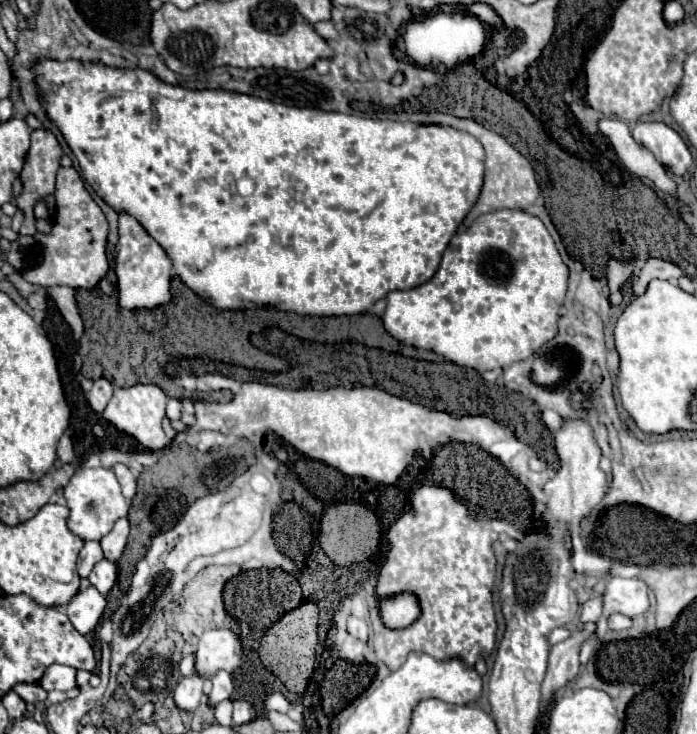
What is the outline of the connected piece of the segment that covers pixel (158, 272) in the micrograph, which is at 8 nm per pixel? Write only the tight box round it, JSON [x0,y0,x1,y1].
[115,213,173,309]

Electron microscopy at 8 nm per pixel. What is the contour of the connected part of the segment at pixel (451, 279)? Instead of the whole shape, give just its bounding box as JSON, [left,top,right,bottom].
[383,209,567,373]

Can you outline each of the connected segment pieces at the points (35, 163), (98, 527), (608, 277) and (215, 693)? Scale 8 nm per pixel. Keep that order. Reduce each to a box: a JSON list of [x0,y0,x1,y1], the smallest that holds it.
[[17,129,63,235],[63,467,129,541],[605,257,635,305],[209,671,233,705]]

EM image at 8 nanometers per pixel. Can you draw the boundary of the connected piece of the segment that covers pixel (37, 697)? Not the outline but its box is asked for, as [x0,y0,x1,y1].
[13,683,47,703]

